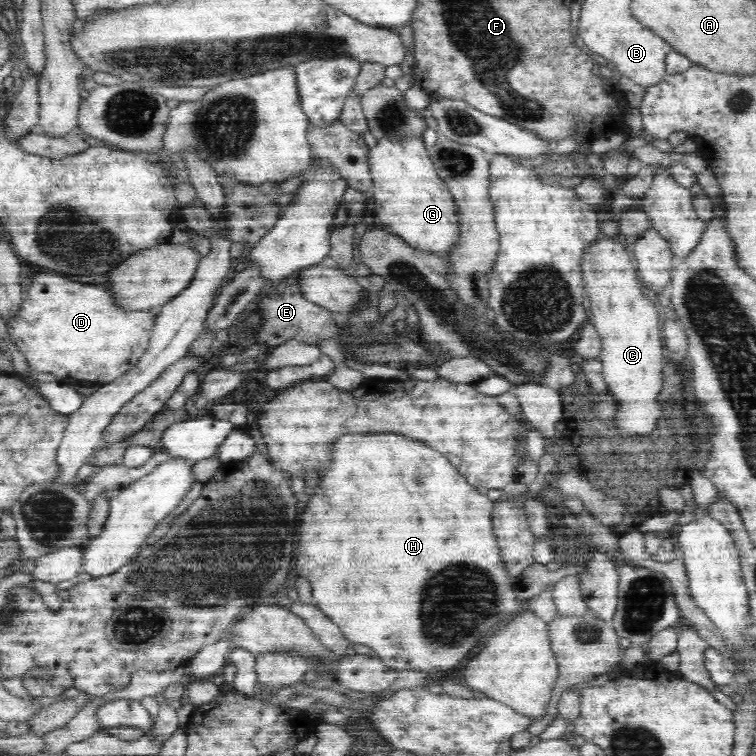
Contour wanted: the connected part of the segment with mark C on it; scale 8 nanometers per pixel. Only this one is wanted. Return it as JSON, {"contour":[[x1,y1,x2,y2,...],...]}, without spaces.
{"contour":[[621,238,598,239,594,246,588,250,582,271,586,278,586,289,590,297,589,324,598,331,601,346,602,378,608,392,616,400,616,414,614,414,614,425,624,435,638,434,646,436,658,428,660,418,664,418,665,410,660,401,660,391,663,387,663,373,666,359,662,350,662,336,658,326,658,307,641,292,642,281,638,279,637,266,631,253,621,245]]}

